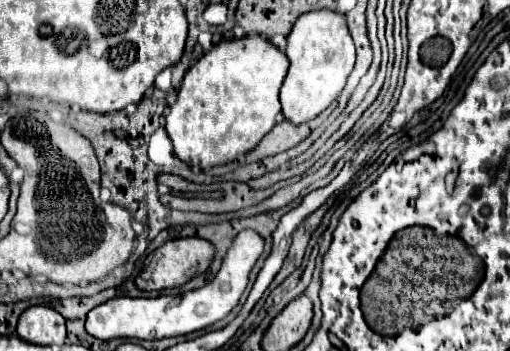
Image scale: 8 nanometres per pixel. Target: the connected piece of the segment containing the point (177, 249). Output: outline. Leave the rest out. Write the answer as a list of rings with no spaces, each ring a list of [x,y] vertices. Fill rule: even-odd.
[[[200,237],[170,239],[144,259],[144,271],[150,271],[150,275],[136,277],[134,283],[142,291],[160,291],[160,289],[170,289],[170,287],[180,287],[186,281],[190,281],[192,277],[208,271],[212,257],[214,257],[214,247]]]

